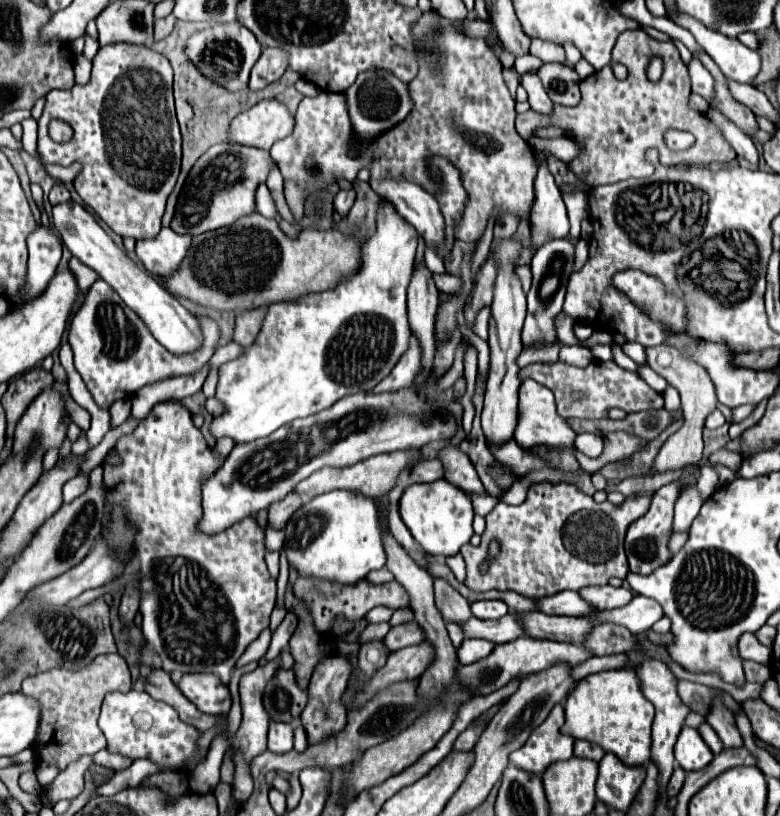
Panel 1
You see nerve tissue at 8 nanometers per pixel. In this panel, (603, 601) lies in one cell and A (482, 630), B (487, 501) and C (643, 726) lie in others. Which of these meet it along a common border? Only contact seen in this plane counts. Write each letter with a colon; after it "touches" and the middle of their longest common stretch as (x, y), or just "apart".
A: apart
B: apart
C: apart

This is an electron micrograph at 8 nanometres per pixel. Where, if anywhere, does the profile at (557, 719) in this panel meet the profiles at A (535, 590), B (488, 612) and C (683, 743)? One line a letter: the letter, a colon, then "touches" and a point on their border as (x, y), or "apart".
A: apart
B: apart
C: apart

